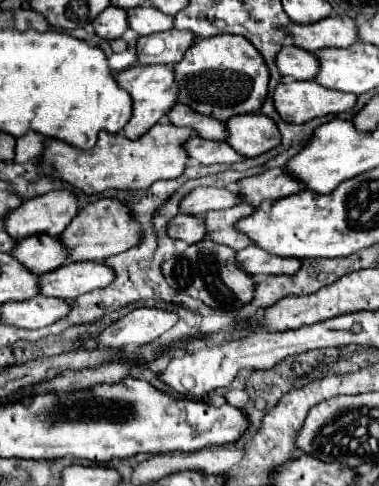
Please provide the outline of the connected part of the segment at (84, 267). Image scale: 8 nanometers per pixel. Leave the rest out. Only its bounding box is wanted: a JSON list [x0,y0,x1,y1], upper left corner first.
[40,262,114,300]

